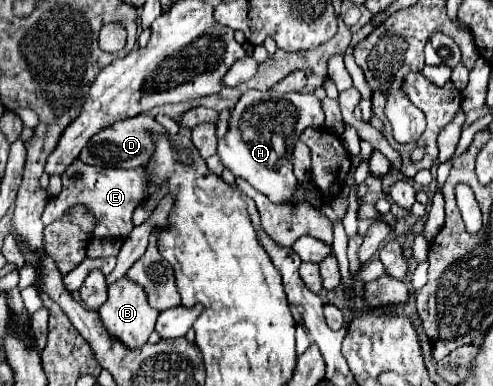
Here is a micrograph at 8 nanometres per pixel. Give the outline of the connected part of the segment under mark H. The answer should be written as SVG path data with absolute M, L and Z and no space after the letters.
M248 90L234 106L234 118L228 132L218 140L218 156L234 176L244 178L272 202L294 200L298 180L292 172L292 150L306 128L324 128L324 112L314 94Z

